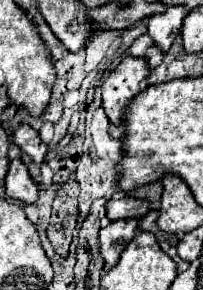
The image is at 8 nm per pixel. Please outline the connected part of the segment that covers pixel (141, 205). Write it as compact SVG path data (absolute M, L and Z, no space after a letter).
M122 197L122 199L110 199L106 203L106 217L110 221L116 219L140 219L150 211L150 203L144 199L134 197Z

